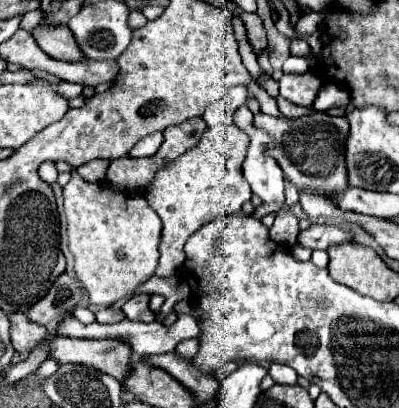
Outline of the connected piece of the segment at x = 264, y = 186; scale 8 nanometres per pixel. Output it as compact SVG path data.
M247 104L239 106L235 112L235 124L241 130L245 130L251 138L247 160L243 164L245 180L249 182L251 192L255 196L259 196L265 204L285 202L283 172L281 172L279 164L263 152L263 148L271 142L271 138L267 138L267 134L263 134L263 130L255 130L251 126L251 114L253 112L247 108Z

